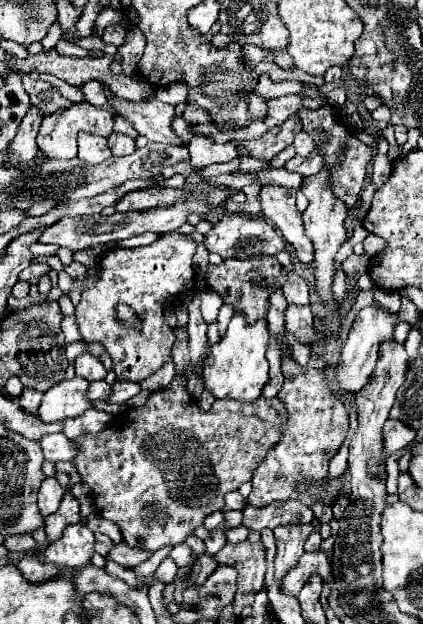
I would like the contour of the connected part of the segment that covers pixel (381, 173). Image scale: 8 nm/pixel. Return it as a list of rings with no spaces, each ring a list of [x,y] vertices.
[[[383,136],[377,138],[377,146],[375,146],[375,160],[373,160],[373,176],[371,176],[371,184],[375,188],[379,188],[391,172],[391,160],[387,156],[389,143]]]

